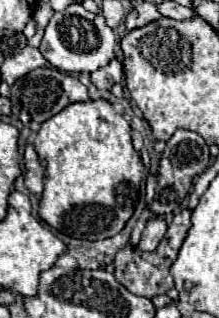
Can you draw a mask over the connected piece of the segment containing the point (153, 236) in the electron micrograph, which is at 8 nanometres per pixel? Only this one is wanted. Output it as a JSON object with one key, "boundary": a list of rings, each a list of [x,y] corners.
{"boundary":[[[152,217],[146,223],[146,229],[142,233],[142,239],[140,239],[138,247],[142,251],[154,251],[158,247],[158,243],[164,239],[164,235],[166,235],[166,221],[160,219],[160,217]]]}

